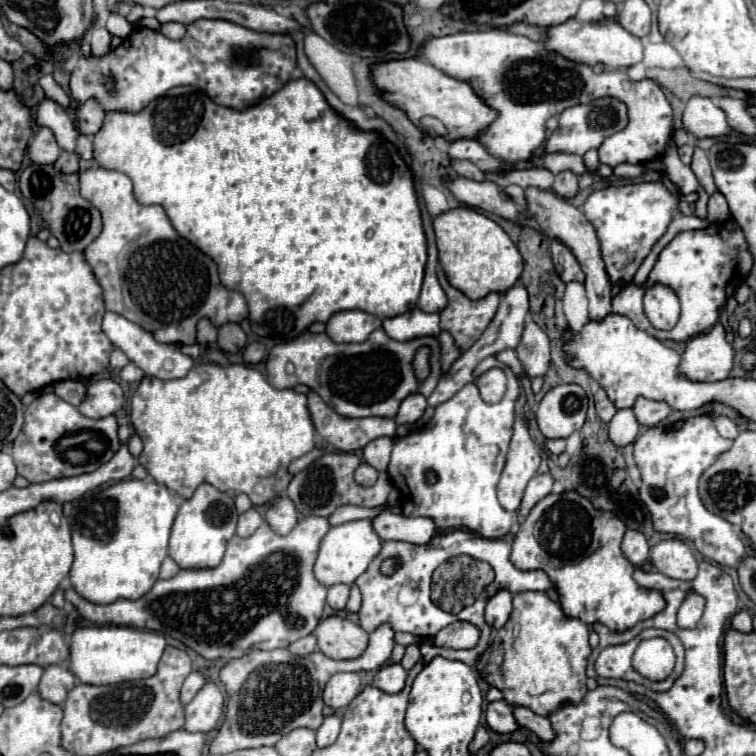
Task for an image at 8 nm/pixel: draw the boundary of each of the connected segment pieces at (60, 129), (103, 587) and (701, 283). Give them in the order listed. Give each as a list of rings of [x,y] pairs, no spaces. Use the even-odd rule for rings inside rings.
[[[44,98],[38,104],[38,112],[36,112],[36,122],[40,126],[48,126],[54,136],[56,142],[62,150],[66,152],[74,152],[76,150],[76,142],[78,142],[78,128],[74,126],[74,120],[70,118],[68,110],[64,106],[60,106],[58,102]]]
[[[134,478],[94,490],[74,502],[68,518],[74,544],[74,564],[70,570],[74,590],[98,604],[146,596],[158,580],[162,560],[168,556],[168,536],[176,512],[178,502],[166,486]]]
[[[732,218],[726,222],[710,222],[702,230],[684,230],[684,232],[676,234],[676,238],[668,246],[662,248],[644,286],[636,286],[634,282],[628,282],[620,290],[620,294],[612,300],[612,310],[616,314],[630,318],[634,322],[634,326],[638,326],[640,330],[648,332],[650,336],[654,336],[658,340],[688,342],[694,336],[710,330],[718,322],[720,310],[726,306],[726,300],[730,296],[734,296],[738,286],[742,286],[746,282],[746,278],[752,270],[752,264],[754,264],[754,258],[748,250],[744,232]],[[656,284],[672,288],[676,292],[676,296],[680,298],[680,306],[682,306],[680,322],[670,332],[656,330],[644,314],[642,298],[644,298],[646,290]]]

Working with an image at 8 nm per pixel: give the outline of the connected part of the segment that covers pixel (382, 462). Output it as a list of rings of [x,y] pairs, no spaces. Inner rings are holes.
[[[376,438],[372,442],[368,442],[364,448],[362,448],[362,454],[364,454],[364,460],[374,466],[376,470],[386,470],[388,466],[388,460],[390,460],[390,450],[392,450],[392,438]]]

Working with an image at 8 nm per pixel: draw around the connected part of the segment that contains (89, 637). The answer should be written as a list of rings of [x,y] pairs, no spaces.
[[[90,625],[78,628],[70,642],[70,670],[84,684],[118,684],[126,680],[150,678],[158,672],[158,662],[168,642],[160,632],[130,626]]]

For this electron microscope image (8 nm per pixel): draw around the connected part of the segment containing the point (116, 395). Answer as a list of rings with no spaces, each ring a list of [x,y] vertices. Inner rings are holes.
[[[106,378],[106,380],[94,380],[88,384],[86,398],[78,410],[88,418],[104,418],[104,416],[116,414],[122,408],[122,404],[124,404],[122,386]]]

